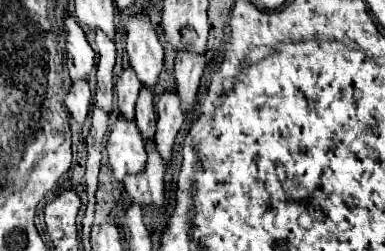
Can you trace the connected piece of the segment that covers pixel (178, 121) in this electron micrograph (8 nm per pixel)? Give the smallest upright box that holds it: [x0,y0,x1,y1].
[156,91,184,165]

